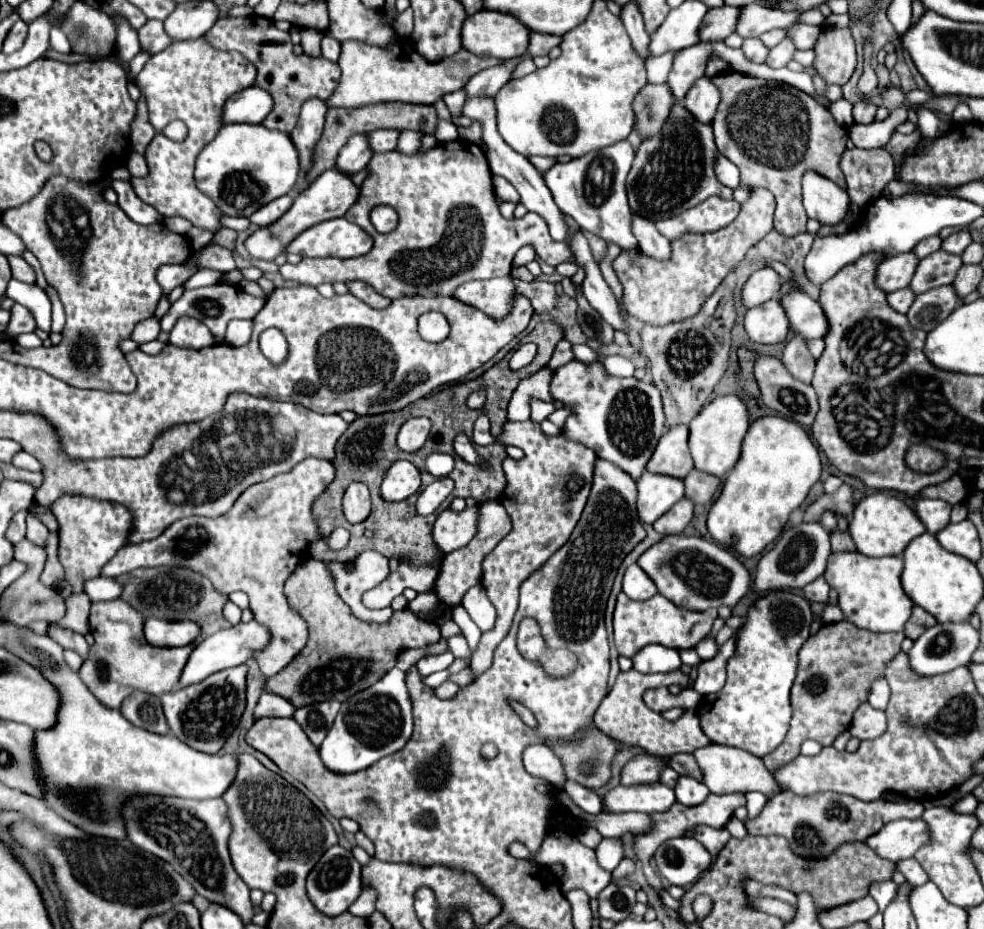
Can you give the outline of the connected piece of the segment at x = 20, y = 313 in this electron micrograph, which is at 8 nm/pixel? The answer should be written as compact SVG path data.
M15 305L15 307L11 309L11 313L13 313L13 315L11 315L9 329L7 329L5 335L9 335L9 337L17 337L17 335L21 335L21 333L33 333L33 331L35 331L37 323L35 323L33 313L31 313L27 307L23 307L23 305Z

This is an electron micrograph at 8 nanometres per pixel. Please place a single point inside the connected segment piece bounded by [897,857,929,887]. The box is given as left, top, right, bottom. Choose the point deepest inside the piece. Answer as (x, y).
(914, 874)

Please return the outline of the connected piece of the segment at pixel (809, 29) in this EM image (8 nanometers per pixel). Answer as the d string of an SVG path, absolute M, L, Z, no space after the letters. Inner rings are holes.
M799 23L799 25L791 27L787 31L787 35L791 35L797 49L811 49L815 45L815 39L819 37L819 31L821 31L821 27Z

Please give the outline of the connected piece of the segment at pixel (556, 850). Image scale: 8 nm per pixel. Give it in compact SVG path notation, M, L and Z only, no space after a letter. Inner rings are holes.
M551 831L543 839L543 843L541 843L541 847L539 847L539 851L535 855L531 855L531 851L518 841L513 842L513 845L509 847L509 853L515 859L527 859L527 861L533 861L533 863L537 863L541 867L549 867L553 863L563 863L565 873L561 877L561 889L583 889L589 897L597 897L599 891L611 881L611 871L605 871L597 863L595 851L589 851L587 847L583 847L579 843L579 839L575 835L571 835L571 833L555 833L555 831Z

